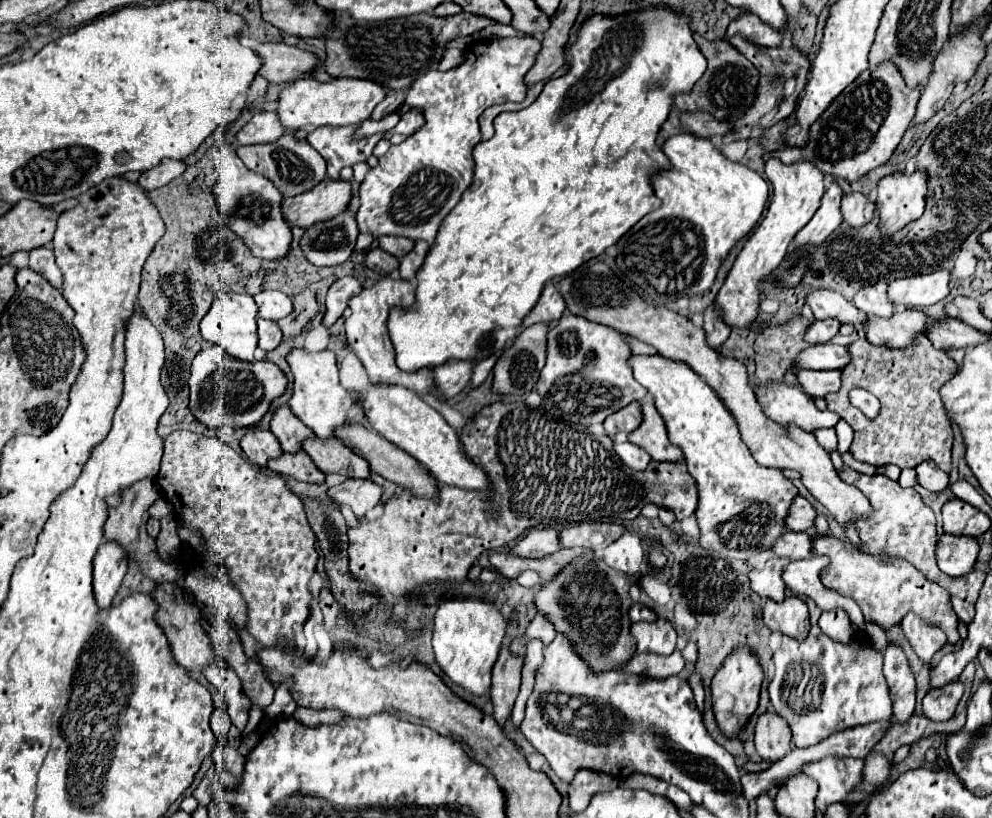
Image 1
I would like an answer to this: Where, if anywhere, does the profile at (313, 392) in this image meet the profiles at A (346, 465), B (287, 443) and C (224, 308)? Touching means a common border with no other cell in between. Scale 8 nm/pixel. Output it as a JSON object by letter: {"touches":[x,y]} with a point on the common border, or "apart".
{"A":{"touches":[324,438]},"B":{"touches":[301,420]},"C":"apart"}

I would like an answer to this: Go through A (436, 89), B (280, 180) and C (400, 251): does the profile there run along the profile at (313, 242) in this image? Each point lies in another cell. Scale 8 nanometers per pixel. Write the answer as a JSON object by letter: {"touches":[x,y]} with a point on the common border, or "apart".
{"A":{"touches":[357,223]},"B":"apart","C":"apart"}

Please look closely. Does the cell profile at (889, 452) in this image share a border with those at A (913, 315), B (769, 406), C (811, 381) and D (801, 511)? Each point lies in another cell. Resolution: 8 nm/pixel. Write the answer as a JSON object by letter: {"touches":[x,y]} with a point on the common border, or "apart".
{"A":{"touches":[893,347]},"B":{"touches":[834,412]},"C":{"touches":[839,388]},"D":"apart"}

